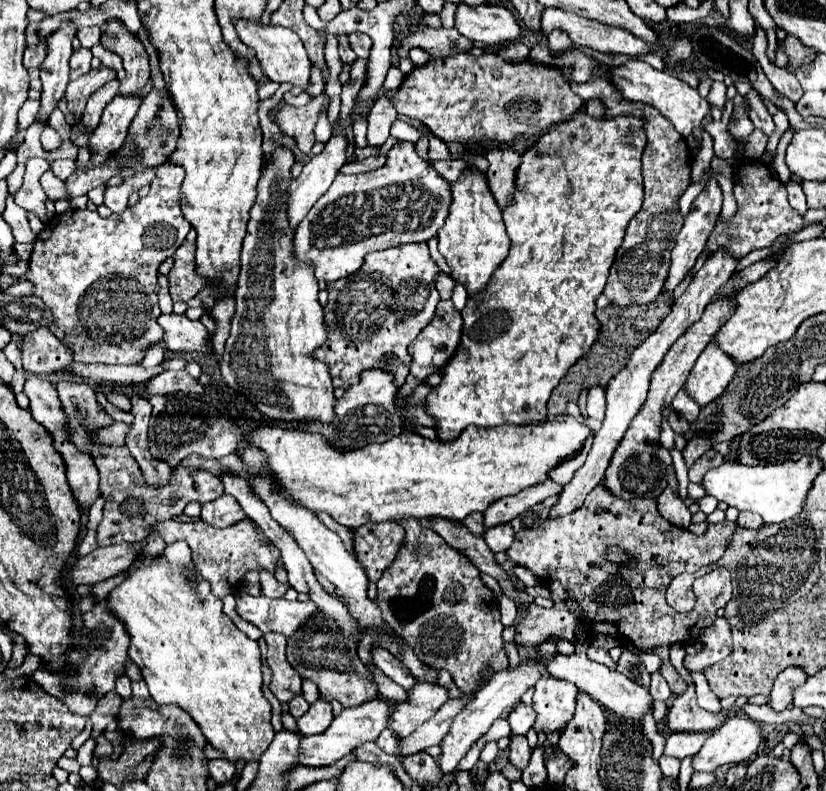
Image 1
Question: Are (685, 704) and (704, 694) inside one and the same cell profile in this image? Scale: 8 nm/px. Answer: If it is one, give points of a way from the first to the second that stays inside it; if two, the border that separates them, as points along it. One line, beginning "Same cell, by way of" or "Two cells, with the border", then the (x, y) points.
Two cells, with the border (693, 683), (696, 688), (696, 699), (698, 705), (703, 710), (712, 712), (713, 714), (719, 714), (719, 712), (721, 712), (722, 709)

